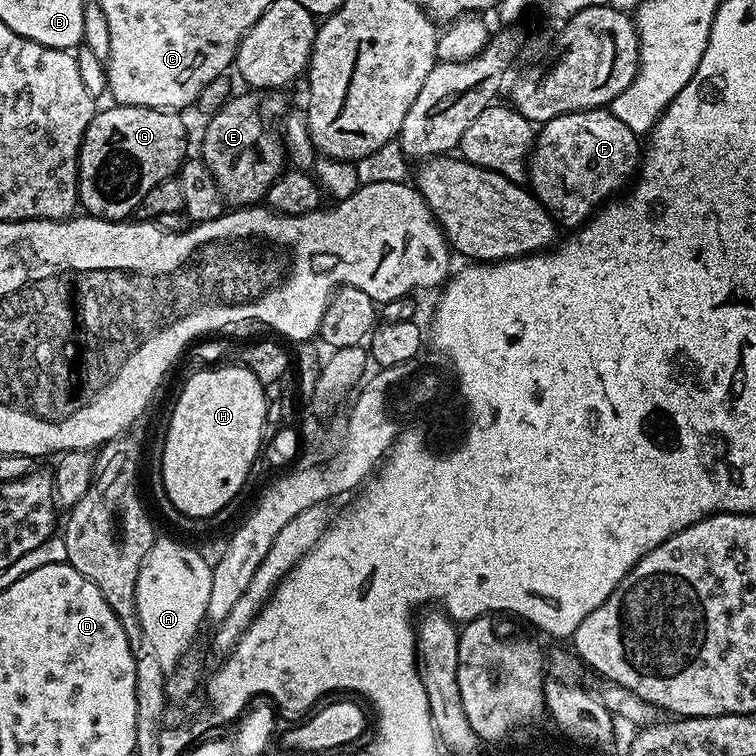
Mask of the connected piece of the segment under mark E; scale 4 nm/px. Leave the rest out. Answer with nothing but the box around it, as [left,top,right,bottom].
[202,90,286,206]

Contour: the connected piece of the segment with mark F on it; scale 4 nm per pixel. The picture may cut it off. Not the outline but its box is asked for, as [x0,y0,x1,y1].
[526,107,641,230]

